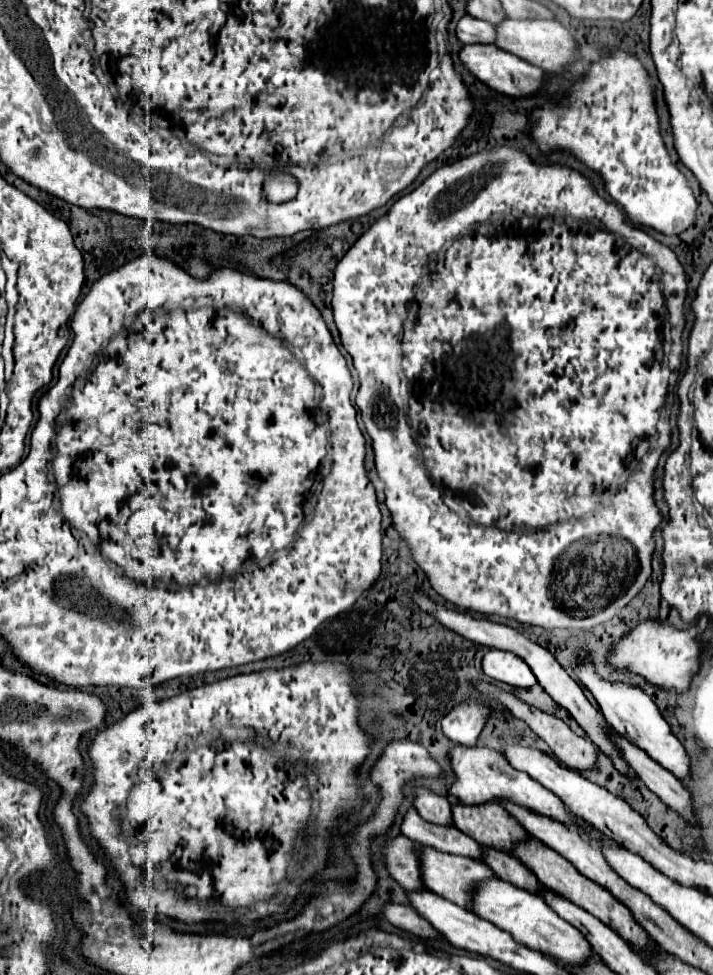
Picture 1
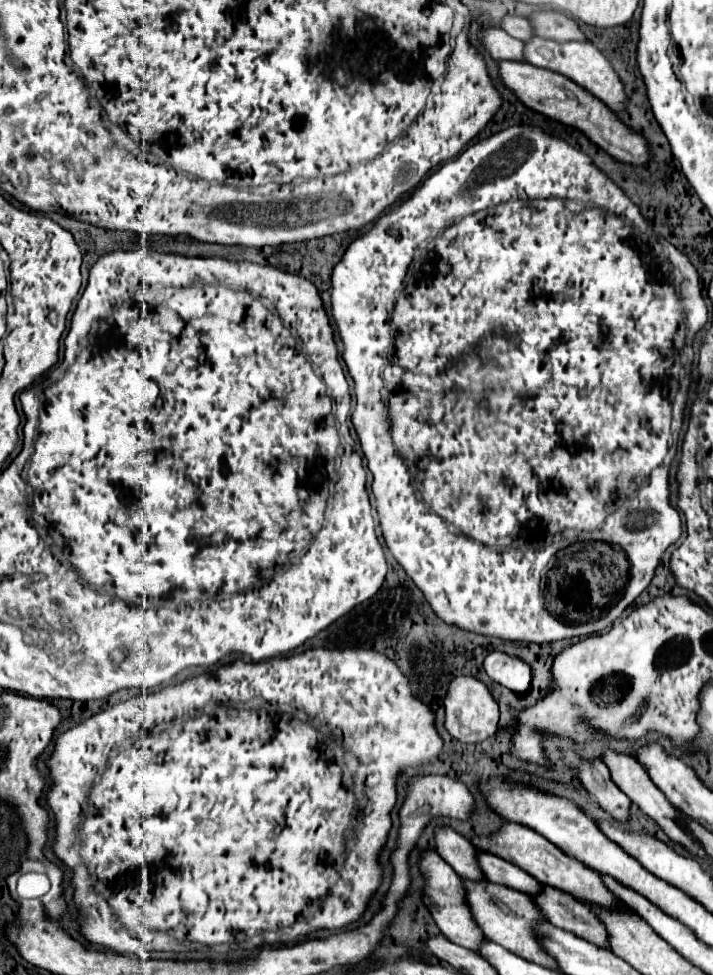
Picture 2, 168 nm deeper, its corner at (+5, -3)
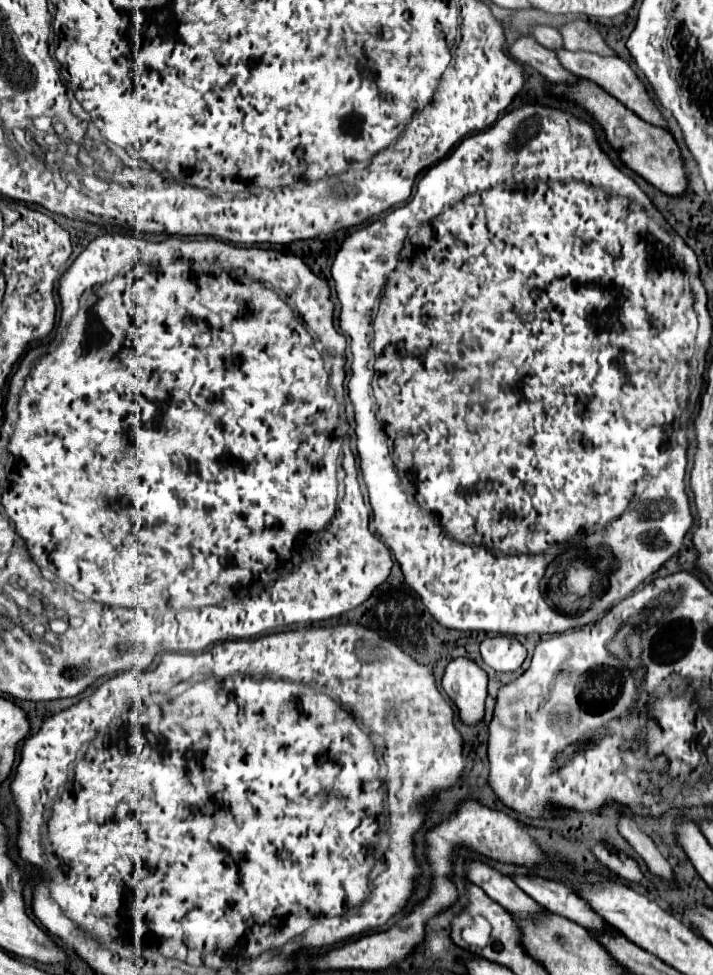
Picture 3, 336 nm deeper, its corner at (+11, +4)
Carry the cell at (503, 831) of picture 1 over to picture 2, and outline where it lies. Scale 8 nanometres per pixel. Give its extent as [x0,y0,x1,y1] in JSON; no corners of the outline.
[472,822,622,908]

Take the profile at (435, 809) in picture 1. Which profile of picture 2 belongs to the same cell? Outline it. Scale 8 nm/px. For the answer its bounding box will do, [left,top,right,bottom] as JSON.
[436,828,486,880]

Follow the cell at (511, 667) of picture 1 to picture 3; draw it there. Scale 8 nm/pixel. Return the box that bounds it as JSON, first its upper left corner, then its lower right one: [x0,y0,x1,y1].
[480,637,526,673]

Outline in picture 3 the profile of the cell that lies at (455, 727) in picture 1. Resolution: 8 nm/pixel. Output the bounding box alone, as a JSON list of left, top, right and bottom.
[442,657,488,727]

